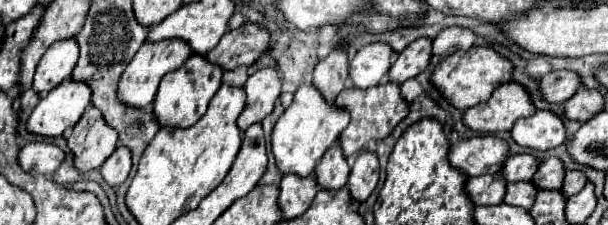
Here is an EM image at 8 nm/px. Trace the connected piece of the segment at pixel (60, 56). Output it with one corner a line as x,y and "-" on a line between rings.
65,39
53,43
45,55
41,57
35,79
33,79
33,91
39,93
43,99
51,89
55,89
61,81
71,77
71,71
79,59
79,47
75,39

